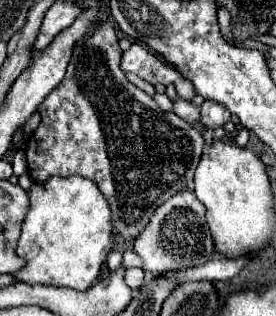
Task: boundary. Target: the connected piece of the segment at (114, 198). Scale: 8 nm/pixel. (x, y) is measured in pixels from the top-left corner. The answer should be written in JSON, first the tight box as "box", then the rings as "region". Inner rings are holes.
{"box":[26,24,204,240],"region":[[[100,24],[86,44],[76,46],[64,80],[44,98],[38,112],[42,122],[26,146],[28,174],[34,182],[46,182],[52,176],[80,174],[96,182],[112,210],[112,232],[124,240],[134,240],[150,222],[160,204],[176,192],[188,188],[196,164],[204,150],[202,134],[176,114],[160,110],[152,96],[130,84],[120,70],[122,50],[110,24]]]}

